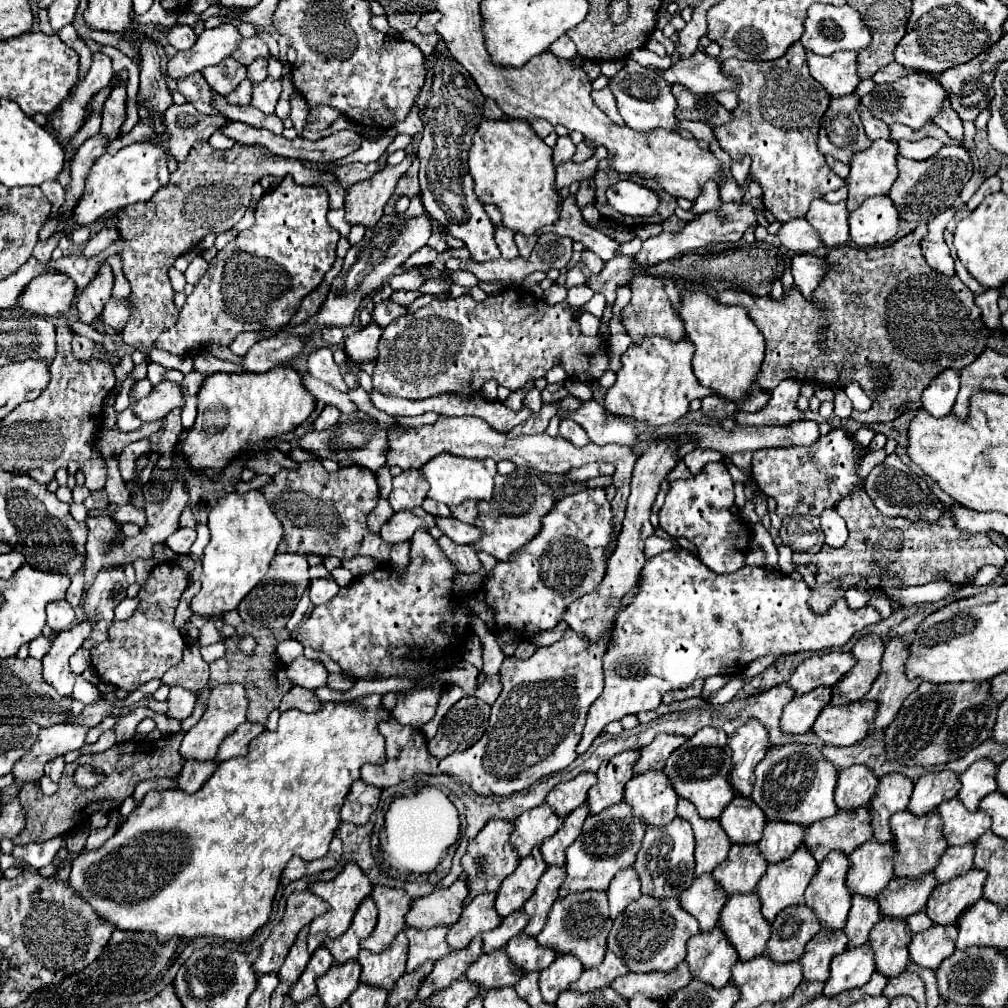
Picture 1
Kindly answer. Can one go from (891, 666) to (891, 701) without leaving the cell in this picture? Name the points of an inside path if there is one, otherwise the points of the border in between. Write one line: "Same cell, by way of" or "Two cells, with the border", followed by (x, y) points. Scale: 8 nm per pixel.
Same cell, by way of (891, 684)

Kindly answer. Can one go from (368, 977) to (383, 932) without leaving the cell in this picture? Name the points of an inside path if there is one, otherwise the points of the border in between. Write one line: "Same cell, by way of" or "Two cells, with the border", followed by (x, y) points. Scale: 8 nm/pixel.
Two cells, with the border (361, 950), (365, 949), (372, 953), (386, 951), (390, 947), (390, 943), (396, 938), (396, 935), (400, 931), (405, 930)

